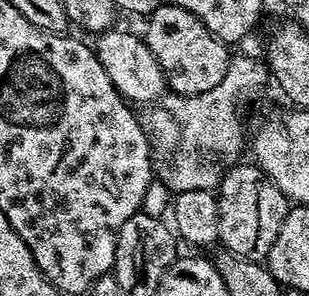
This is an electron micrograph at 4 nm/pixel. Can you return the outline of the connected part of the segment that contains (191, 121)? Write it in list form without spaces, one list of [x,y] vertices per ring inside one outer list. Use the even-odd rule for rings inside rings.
[[[236,52],[231,55],[226,76],[222,84],[201,94],[169,93],[163,99],[163,109],[176,122],[179,141],[171,155],[172,163],[165,168],[162,180],[173,195],[199,190],[215,191],[220,185],[221,168],[241,161],[240,149],[245,149],[246,134],[240,131],[240,114],[236,111],[236,98],[248,98],[256,94],[264,85],[269,85],[270,75],[267,61],[251,58]],[[217,162],[220,167],[215,166]]]

